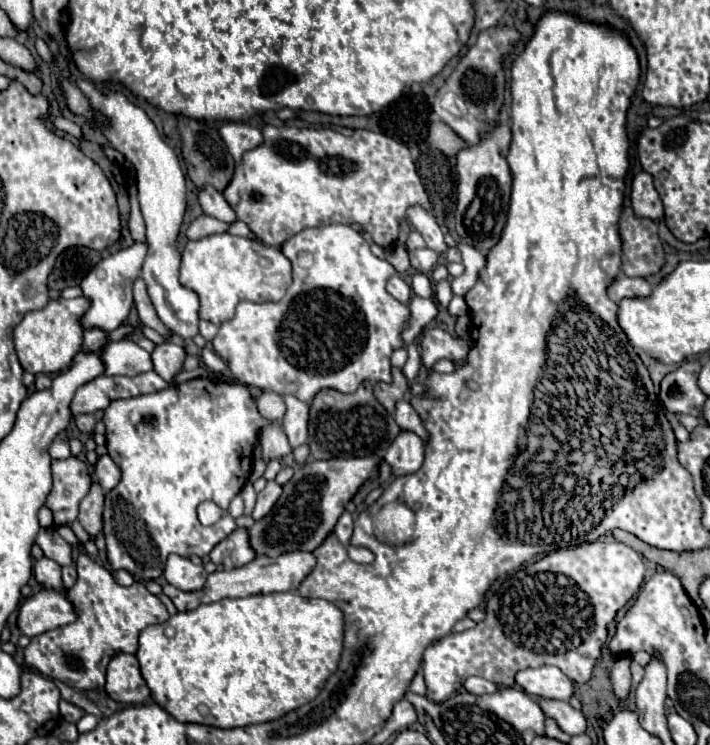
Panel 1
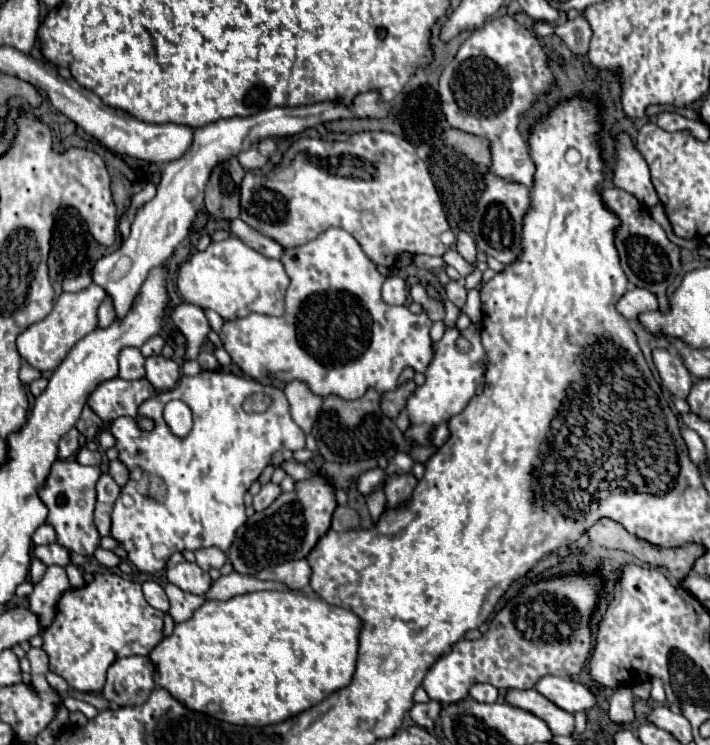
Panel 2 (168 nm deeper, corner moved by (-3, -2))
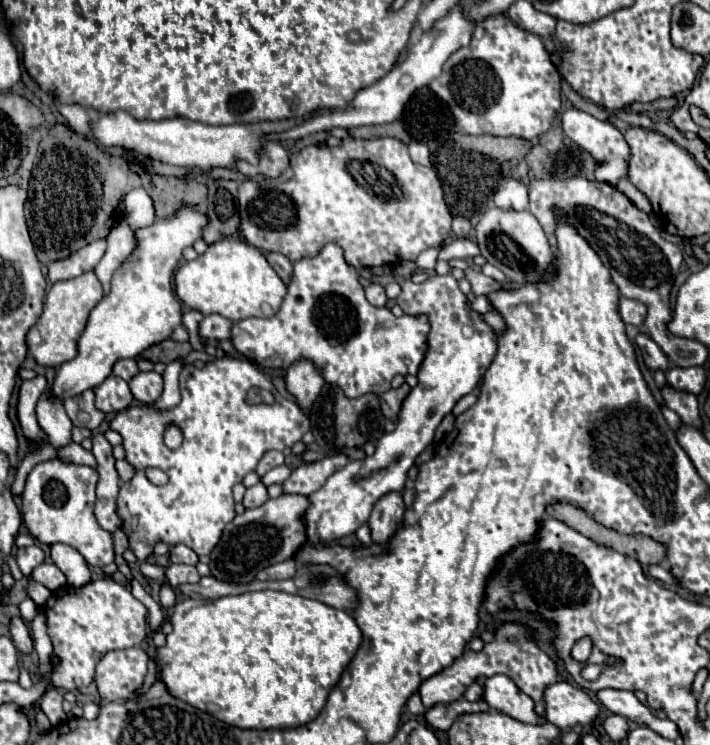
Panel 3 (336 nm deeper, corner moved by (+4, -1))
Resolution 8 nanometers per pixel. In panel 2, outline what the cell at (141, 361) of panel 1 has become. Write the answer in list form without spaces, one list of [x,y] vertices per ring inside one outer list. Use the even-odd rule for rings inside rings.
[[[123,348],[119,354],[119,378],[139,380],[145,376],[145,358],[137,348]]]

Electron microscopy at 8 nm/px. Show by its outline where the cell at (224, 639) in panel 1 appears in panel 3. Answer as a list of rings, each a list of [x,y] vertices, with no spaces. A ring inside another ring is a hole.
[[[272,589],[228,595],[206,603],[182,599],[172,607],[170,621],[174,631],[166,637],[166,645],[156,649],[156,663],[166,691],[240,729],[284,729],[312,721],[362,643],[362,633],[348,611]]]

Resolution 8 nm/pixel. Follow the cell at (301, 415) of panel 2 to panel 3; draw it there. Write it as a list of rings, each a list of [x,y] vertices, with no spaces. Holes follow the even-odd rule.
[[[306,359],[294,363],[286,371],[286,389],[294,395],[300,409],[310,409],[324,385],[324,379],[318,375],[314,365]]]

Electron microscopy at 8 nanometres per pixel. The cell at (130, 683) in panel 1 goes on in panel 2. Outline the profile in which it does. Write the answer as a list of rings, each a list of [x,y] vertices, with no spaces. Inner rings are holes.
[[[149,656],[117,658],[107,670],[103,698],[117,706],[143,704],[155,688],[153,670]]]

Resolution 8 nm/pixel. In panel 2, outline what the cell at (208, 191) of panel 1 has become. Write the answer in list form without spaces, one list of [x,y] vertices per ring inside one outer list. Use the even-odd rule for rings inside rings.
[[[239,218],[237,220],[231,220],[231,230],[233,230],[233,234],[237,238],[241,238],[243,242],[247,242],[251,248],[255,248],[257,252],[265,254],[267,258],[281,260],[285,248],[281,244],[277,244],[275,240],[271,240],[271,238],[259,234],[259,232],[255,232],[253,228],[249,228],[247,224],[243,224],[243,220],[239,220]]]

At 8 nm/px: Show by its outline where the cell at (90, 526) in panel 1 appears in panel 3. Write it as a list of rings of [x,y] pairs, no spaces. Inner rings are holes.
[[[104,435],[94,437],[94,447],[92,453],[96,457],[96,471],[100,475],[98,485],[96,485],[96,507],[94,515],[100,527],[106,531],[114,531],[120,527],[120,517],[116,513],[116,495],[120,487],[118,473],[114,469],[114,457],[112,457],[112,445],[104,439]]]

